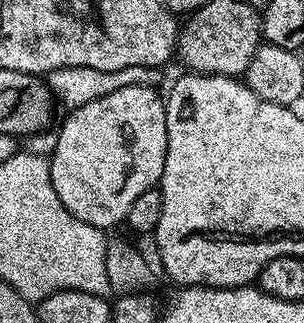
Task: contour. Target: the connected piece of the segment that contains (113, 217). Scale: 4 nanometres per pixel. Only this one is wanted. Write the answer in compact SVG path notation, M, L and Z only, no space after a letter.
M145 84L121 87L110 95L69 110L62 130L57 130L58 142L49 156L52 187L60 203L64 203L76 219L103 231L110 231L113 225L121 226L128 215L128 207L162 179L166 158L166 103L163 94Z

